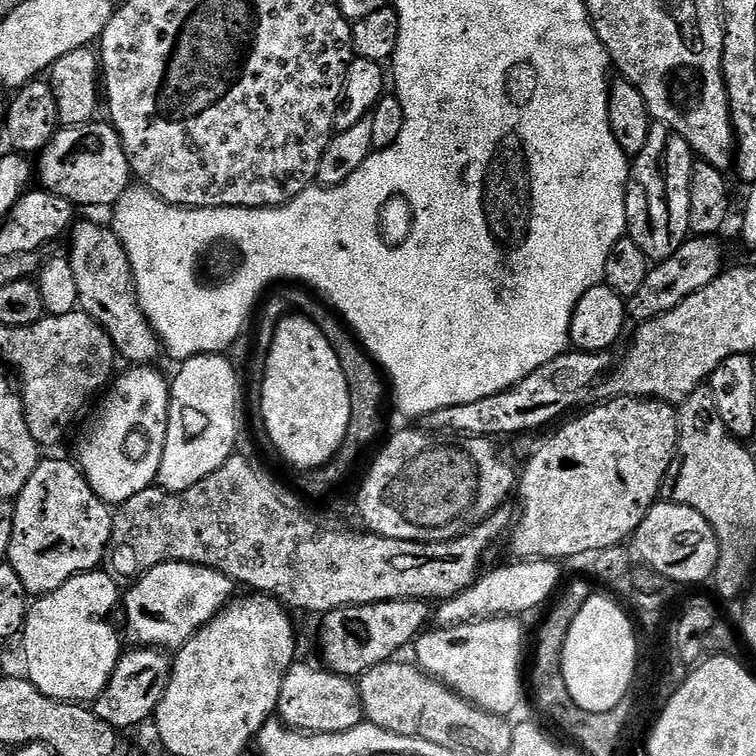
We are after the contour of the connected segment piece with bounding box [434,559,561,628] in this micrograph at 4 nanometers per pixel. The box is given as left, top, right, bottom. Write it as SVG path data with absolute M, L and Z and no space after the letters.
M517 559L515 563L504 564L501 568L492 568L489 572L487 569L472 583L471 588L443 601L437 607L440 608L437 612L435 609L435 623L441 628L453 628L455 624L470 624L473 620L494 616L520 618L523 617L523 612L532 612L539 604L547 605L557 589L561 587L561 565L554 560Z

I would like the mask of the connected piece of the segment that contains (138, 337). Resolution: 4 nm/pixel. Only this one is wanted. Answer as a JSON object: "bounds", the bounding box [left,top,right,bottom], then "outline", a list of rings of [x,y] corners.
{"bounds":[66,219,162,366],"outline":[[[81,219],[71,229],[72,253],[66,258],[74,270],[74,282],[78,282],[78,308],[106,330],[117,353],[132,366],[152,366],[162,356],[160,337],[150,326],[146,314],[136,297],[136,283],[130,266],[130,258],[111,227]]]}

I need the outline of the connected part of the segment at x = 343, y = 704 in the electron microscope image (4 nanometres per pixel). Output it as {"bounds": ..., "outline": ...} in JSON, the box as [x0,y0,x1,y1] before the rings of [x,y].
{"bounds":[278,662,365,734],"outline":[[[297,662],[282,682],[278,716],[289,728],[314,734],[338,734],[365,723],[360,686],[355,679],[330,672],[323,666],[311,668]]]}

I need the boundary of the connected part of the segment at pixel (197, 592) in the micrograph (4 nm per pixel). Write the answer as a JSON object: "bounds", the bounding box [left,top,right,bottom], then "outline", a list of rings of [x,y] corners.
{"bounds":[122,564,234,650],"outline":[[[159,564],[145,572],[122,596],[122,610],[128,619],[128,632],[137,645],[157,650],[178,650],[198,630],[228,607],[233,599],[234,581],[213,568],[197,564]]]}

